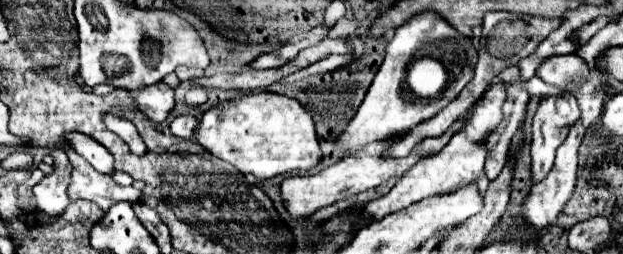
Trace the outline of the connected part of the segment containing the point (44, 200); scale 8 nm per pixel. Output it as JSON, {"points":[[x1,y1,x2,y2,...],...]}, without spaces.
{"points":[[57,149,53,153,55,159,55,173,47,175,39,185,33,187,33,193,37,197,37,209,43,211,49,217,63,215,65,207,69,205,69,197,65,193,65,185,69,185,69,159,63,149]]}

